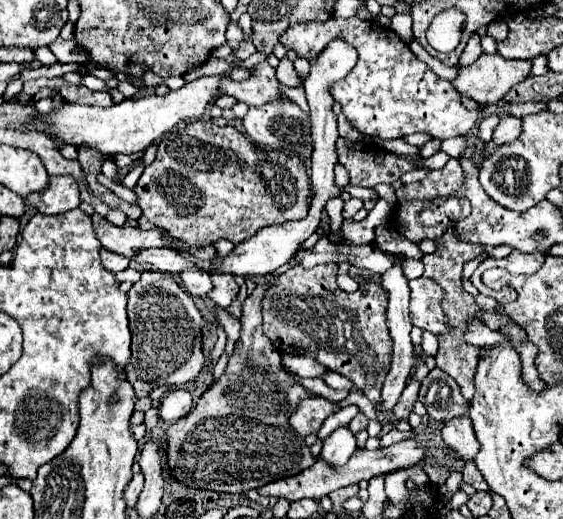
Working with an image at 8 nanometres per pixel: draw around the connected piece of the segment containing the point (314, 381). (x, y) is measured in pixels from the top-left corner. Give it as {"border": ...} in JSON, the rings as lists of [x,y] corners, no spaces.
{"border":[[[290,374],[296,382],[301,384],[307,390],[310,390],[316,395],[324,396],[324,398],[328,398],[328,400],[332,400],[334,397],[337,398],[346,398],[348,396],[348,392],[343,390],[334,390],[329,388],[321,378],[301,378],[297,375]]]}

